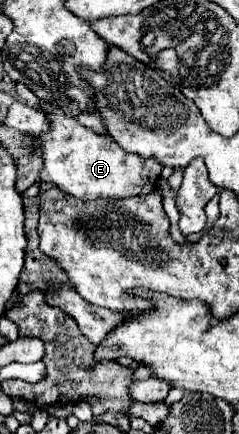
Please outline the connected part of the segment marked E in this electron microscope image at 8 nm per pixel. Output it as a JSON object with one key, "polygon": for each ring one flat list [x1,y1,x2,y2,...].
{"polygon":[[40,100,40,108,50,120,50,128,40,136,34,136,44,160,44,168,40,172,42,182,54,182,60,190,80,200,126,198,146,194,156,188,160,172,164,168,158,160,124,152,122,148,118,148,118,144,114,144,114,140,110,140,110,136,96,134,54,104]]}

